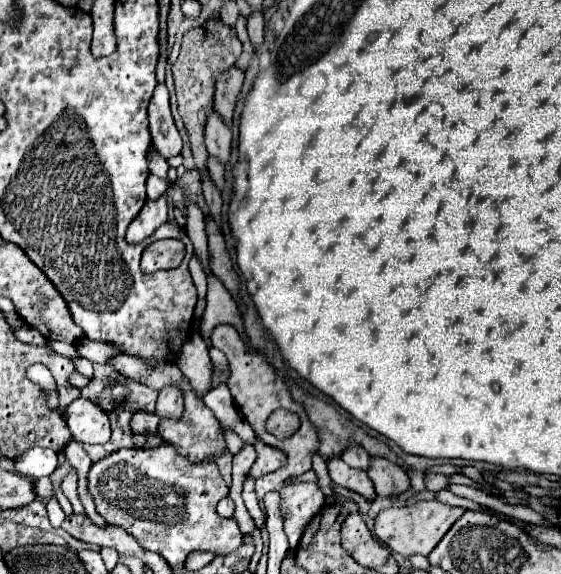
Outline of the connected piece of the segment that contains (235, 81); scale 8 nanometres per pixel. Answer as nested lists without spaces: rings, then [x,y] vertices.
[[[233,66],[227,72],[223,72],[219,76],[219,80],[217,80],[215,110],[219,112],[219,116],[223,118],[223,122],[229,128],[233,126],[233,112],[235,112],[237,98],[241,94],[241,86],[243,86],[243,72],[237,66]]]

